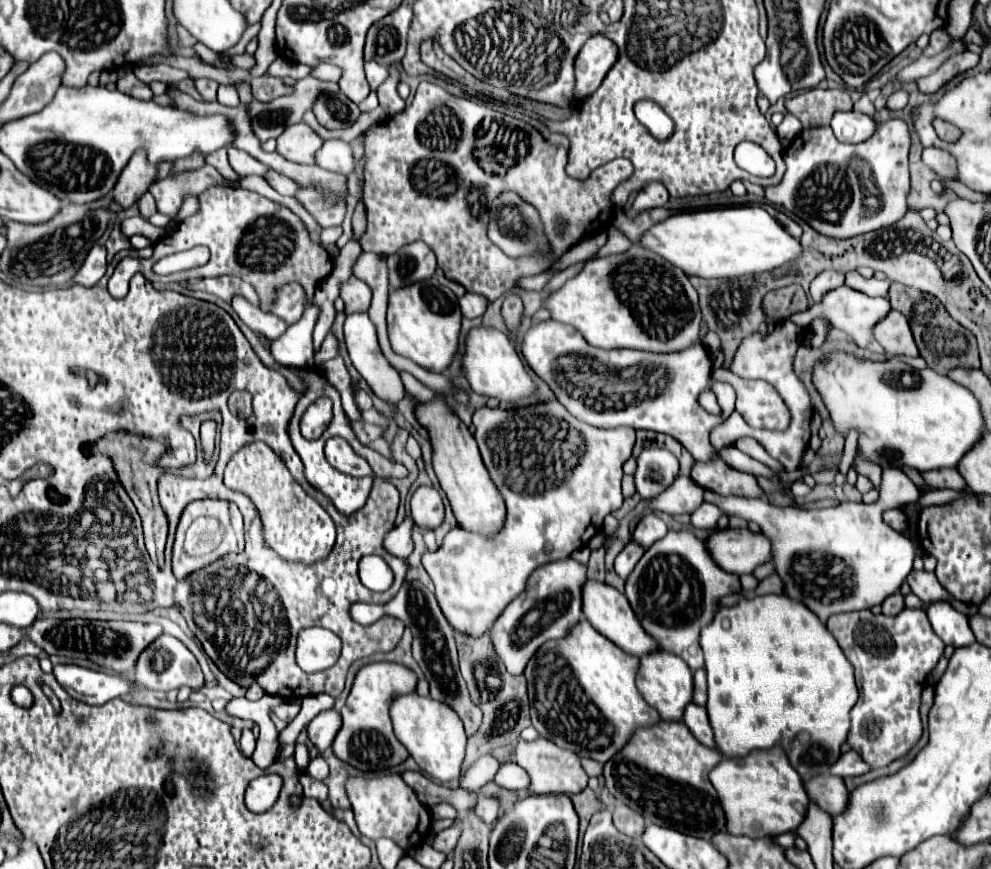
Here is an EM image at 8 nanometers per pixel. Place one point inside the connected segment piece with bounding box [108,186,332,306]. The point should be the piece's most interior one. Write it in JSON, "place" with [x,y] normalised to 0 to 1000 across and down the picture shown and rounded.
{"place":[267,281]}

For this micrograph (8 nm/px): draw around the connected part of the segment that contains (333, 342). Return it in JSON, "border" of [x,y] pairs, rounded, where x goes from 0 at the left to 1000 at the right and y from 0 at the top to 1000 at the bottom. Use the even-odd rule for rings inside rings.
{"border":[[[331,382],[331,387],[327,389],[327,396],[325,396],[325,403],[319,407],[319,414],[331,414],[331,412],[337,412],[341,410],[341,389],[337,387],[337,382]]]}

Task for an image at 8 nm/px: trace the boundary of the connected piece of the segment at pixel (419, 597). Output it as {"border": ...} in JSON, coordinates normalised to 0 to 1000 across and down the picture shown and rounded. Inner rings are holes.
{"border":[[[408,670],[404,681],[398,686],[398,690],[390,695],[373,695],[369,693],[359,693],[355,695],[353,709],[363,716],[363,718],[375,718],[387,709],[398,709],[404,711],[410,720],[416,723],[418,727],[418,739],[416,739],[416,753],[418,759],[422,762],[424,771],[428,773],[430,783],[434,785],[434,801],[450,812],[454,812],[466,829],[470,847],[478,847],[486,833],[486,817],[482,810],[476,808],[470,785],[462,771],[462,753],[460,753],[460,741],[456,734],[456,720],[452,718],[450,709],[446,707],[440,686],[426,672],[426,670]]]}

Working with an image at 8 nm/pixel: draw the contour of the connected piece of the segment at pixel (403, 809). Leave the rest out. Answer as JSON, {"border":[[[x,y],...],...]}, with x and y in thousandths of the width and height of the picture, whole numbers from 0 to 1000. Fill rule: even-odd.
{"border":[[[392,891],[385,895],[353,895],[349,902],[349,911],[365,962],[373,967],[394,964],[408,980],[412,980],[416,974],[416,960],[426,964],[426,960],[422,957],[428,957],[428,964],[432,962],[434,937],[422,921],[422,916],[416,911],[416,907],[408,902],[404,891]]]}

